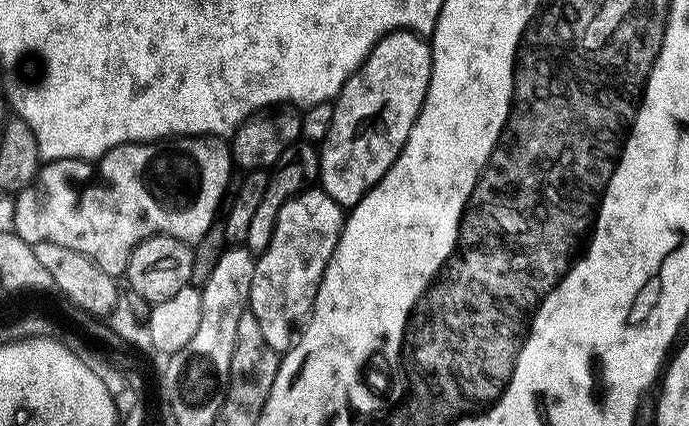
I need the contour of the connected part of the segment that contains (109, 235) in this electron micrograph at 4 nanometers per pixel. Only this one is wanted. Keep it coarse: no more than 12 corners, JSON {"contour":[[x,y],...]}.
{"contour":[[223,139],[50,160],[15,197],[26,243],[108,276],[195,242],[234,173]]}

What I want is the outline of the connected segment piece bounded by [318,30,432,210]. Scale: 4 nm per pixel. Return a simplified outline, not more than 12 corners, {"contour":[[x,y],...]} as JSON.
{"contour":[[389,32],[332,104],[319,187],[350,210],[398,158],[432,49]]}

